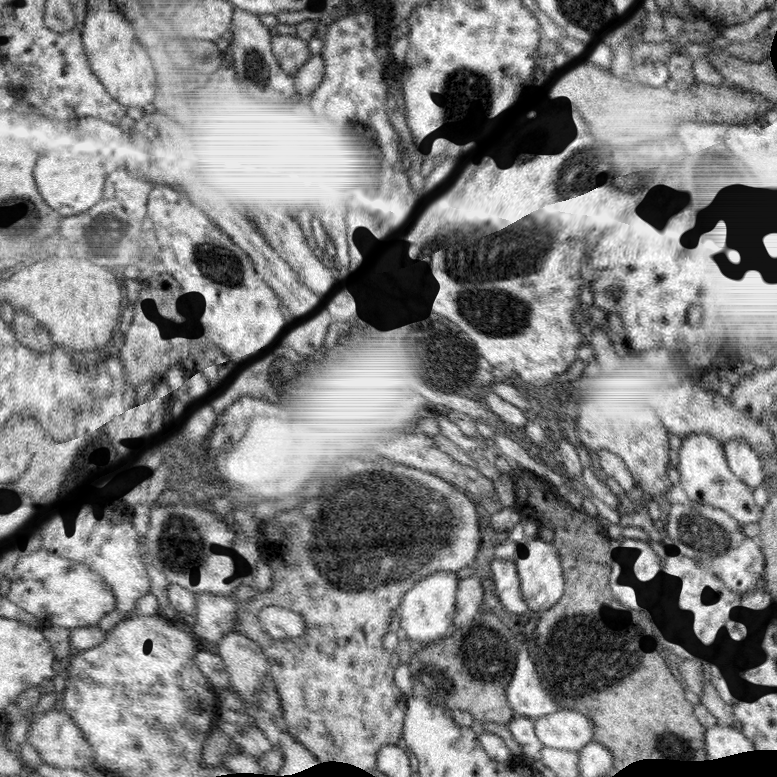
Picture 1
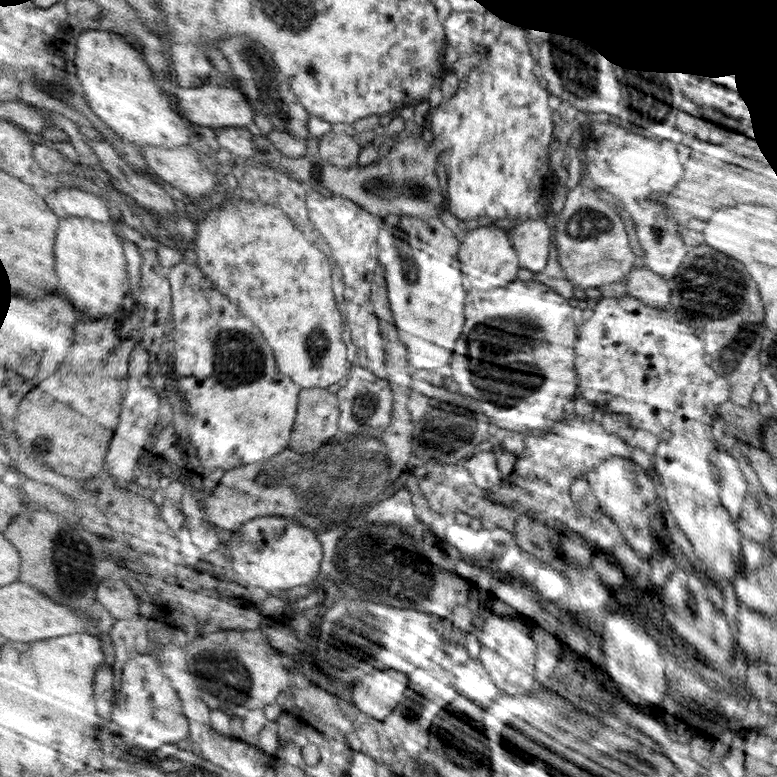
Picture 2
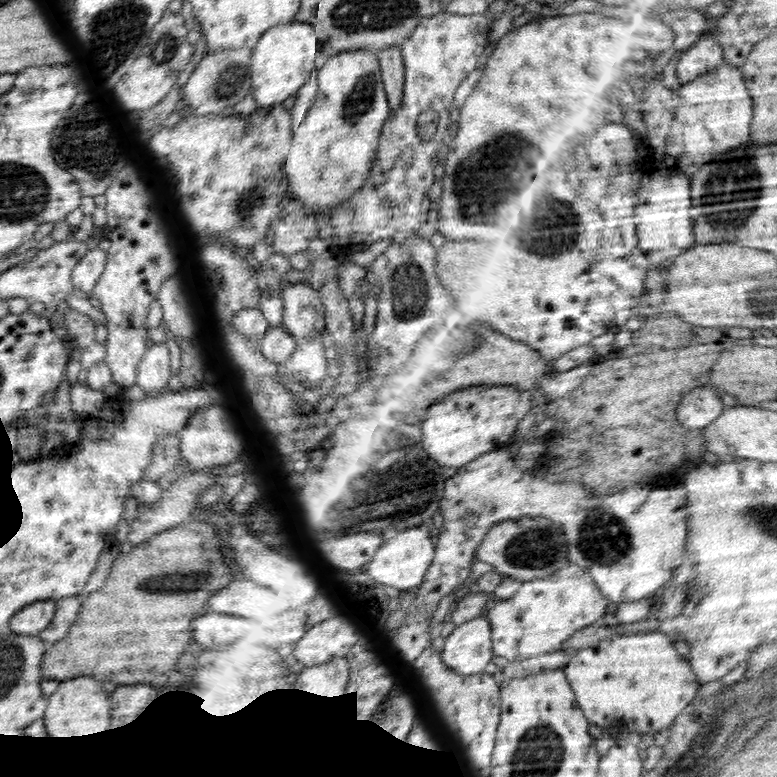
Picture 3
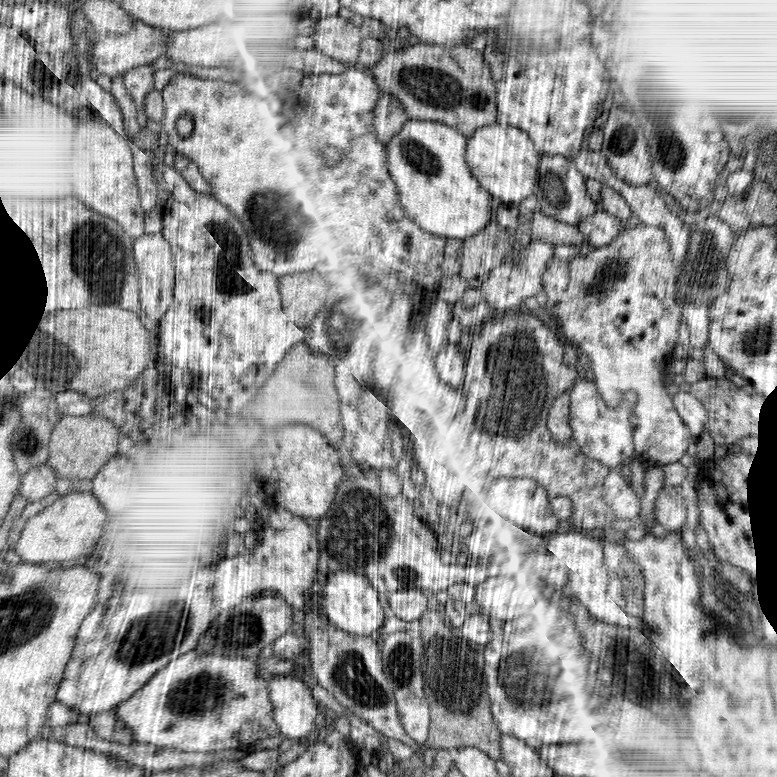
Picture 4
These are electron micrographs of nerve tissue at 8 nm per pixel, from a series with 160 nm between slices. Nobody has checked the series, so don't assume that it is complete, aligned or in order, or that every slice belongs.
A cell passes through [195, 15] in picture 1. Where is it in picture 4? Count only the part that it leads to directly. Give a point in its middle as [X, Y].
[180, 6]

